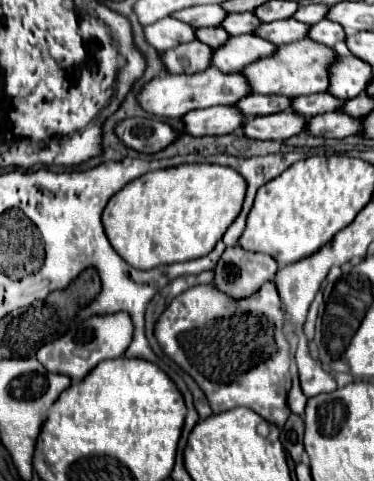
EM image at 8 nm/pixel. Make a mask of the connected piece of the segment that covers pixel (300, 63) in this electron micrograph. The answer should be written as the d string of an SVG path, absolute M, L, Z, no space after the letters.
M309 37L281 45L277 47L277 53L273 57L263 57L261 61L249 65L245 69L245 77L249 77L249 83L253 85L253 93L263 95L285 95L285 97L301 97L301 95L313 95L313 93L325 93L329 89L329 69L337 59L337 51L317 43Z

